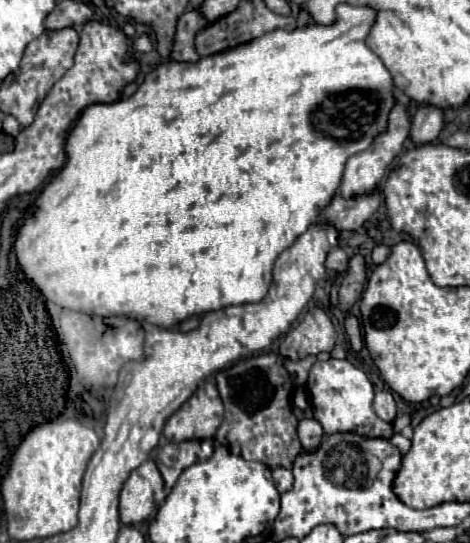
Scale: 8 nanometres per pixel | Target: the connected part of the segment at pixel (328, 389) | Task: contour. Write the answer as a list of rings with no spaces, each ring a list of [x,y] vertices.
[[[327,359],[317,361],[307,379],[307,389],[311,395],[311,407],[315,421],[321,423],[325,435],[333,433],[357,433],[361,437],[381,437],[389,439],[393,429],[389,423],[379,419],[373,411],[373,385],[367,375],[351,365],[349,361]]]

